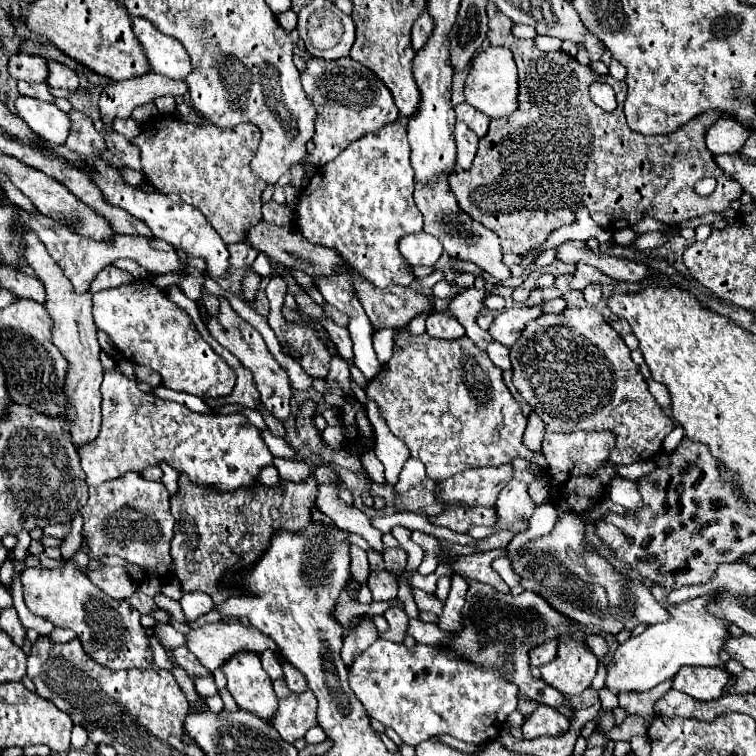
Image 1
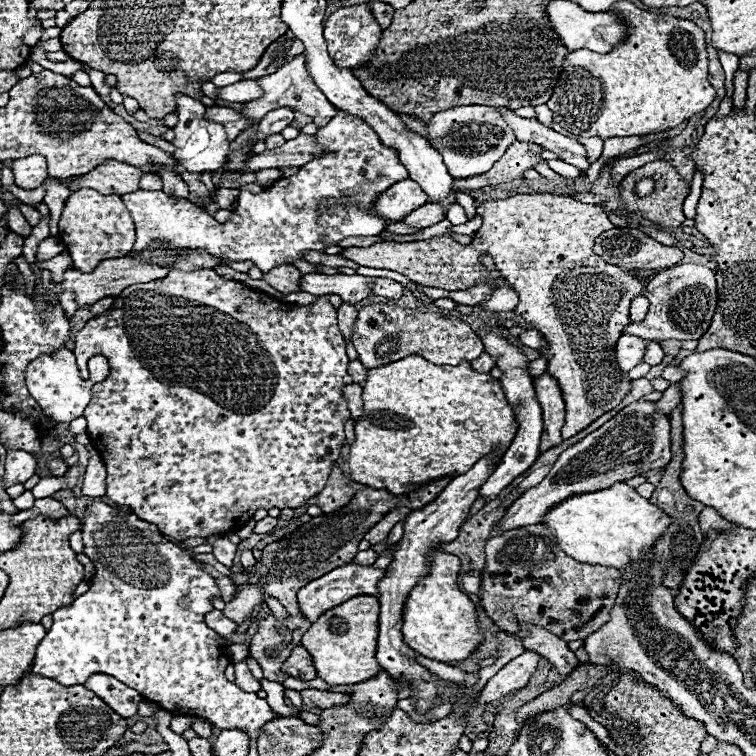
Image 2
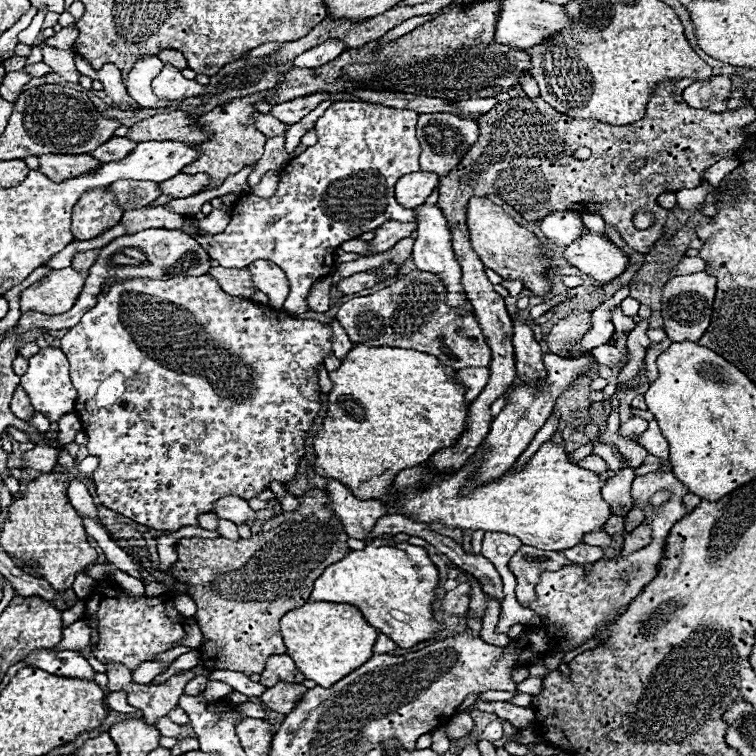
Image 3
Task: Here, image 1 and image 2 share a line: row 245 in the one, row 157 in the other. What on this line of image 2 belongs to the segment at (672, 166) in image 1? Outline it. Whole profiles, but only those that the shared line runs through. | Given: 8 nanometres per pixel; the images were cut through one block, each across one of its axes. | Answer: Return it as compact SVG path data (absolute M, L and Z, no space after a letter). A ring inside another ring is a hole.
M514 142L506 152L504 156L482 176L470 176L466 180L454 180L454 192L468 192L468 190L482 190L484 186L496 186L496 184L506 184L506 182L512 182L512 180L520 180L524 178L524 172L526 170L532 170L536 164L544 162L548 164L544 158L540 158L538 154L542 152L544 148L540 148L538 144L534 142Z

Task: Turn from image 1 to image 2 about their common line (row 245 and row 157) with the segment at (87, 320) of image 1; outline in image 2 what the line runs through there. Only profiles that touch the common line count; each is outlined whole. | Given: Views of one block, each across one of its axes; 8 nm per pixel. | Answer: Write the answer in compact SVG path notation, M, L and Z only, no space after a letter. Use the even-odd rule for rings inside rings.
M32 154L26 158L18 158L12 162L12 172L14 172L14 182L18 188L32 190L42 186L44 178L48 178L46 170L46 160L40 154Z

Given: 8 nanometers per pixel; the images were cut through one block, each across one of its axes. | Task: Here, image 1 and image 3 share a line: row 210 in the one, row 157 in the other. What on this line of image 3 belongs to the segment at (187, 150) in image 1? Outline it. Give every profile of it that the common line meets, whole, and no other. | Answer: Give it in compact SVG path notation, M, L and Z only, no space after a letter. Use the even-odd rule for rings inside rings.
M262 90L262 92L254 92L250 96L244 96L244 98L234 98L206 114L202 114L198 118L198 126L204 128L210 138L202 144L198 144L200 148L200 160L196 160L194 164L190 164L188 168L182 170L182 174L200 174L200 172L206 172L210 174L210 184L208 188L216 188L220 186L230 174L236 174L240 172L244 166L252 166L256 164L262 154L264 154L264 144L266 144L266 136L262 132L256 130L254 126L254 104L258 102L264 102L268 96L268 90Z

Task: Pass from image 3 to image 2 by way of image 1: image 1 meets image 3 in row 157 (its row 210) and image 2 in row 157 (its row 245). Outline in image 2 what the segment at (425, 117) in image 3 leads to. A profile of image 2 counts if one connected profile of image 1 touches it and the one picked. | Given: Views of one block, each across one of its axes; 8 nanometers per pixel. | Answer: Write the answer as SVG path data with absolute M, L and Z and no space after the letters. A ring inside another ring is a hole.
M480 104L458 106L444 112L436 112L424 126L428 132L426 138L430 146L442 154L444 164L454 178L470 178L488 172L494 166L494 162L500 160L506 148L512 142L516 142L514 132L502 120L498 110Z

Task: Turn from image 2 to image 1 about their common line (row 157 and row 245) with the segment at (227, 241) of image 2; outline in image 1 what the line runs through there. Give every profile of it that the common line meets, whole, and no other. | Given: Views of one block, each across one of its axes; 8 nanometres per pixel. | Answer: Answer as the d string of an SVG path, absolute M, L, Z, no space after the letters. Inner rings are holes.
M396 120L382 126L378 132L366 134L364 138L356 140L338 158L318 168L318 172L310 178L308 186L298 196L296 228L308 242L326 248L336 248L342 254L342 258L374 286L390 286L390 284L410 286L414 282L414 274L400 256L398 242L408 234L422 232L424 226L422 214L414 206L412 190L414 190L414 168L410 164L406 126Z

